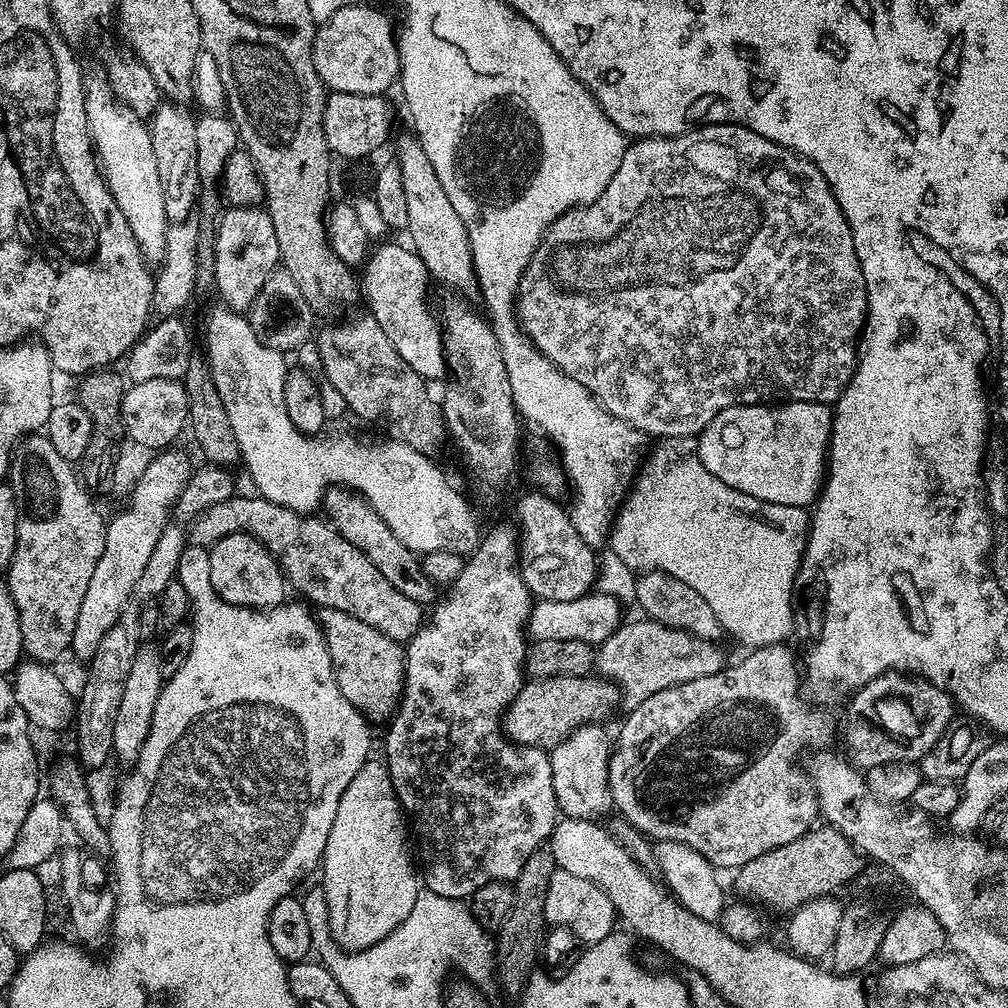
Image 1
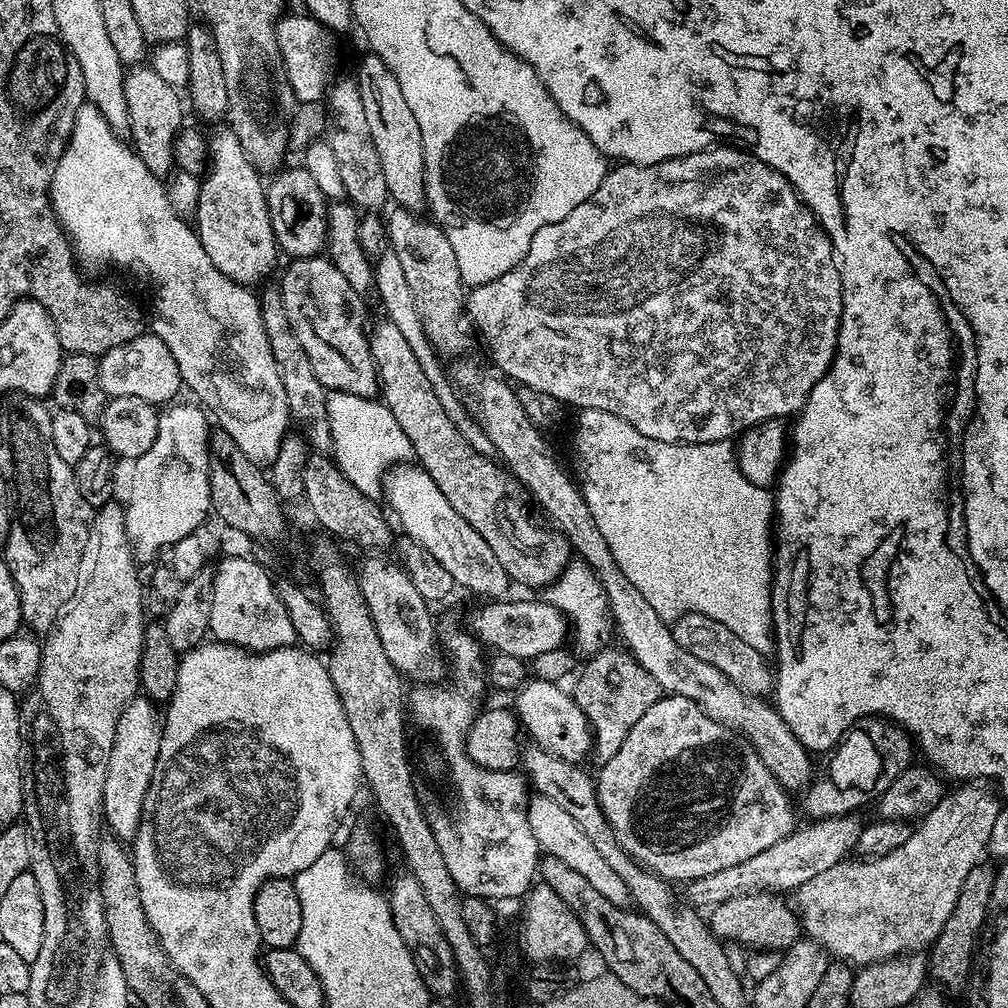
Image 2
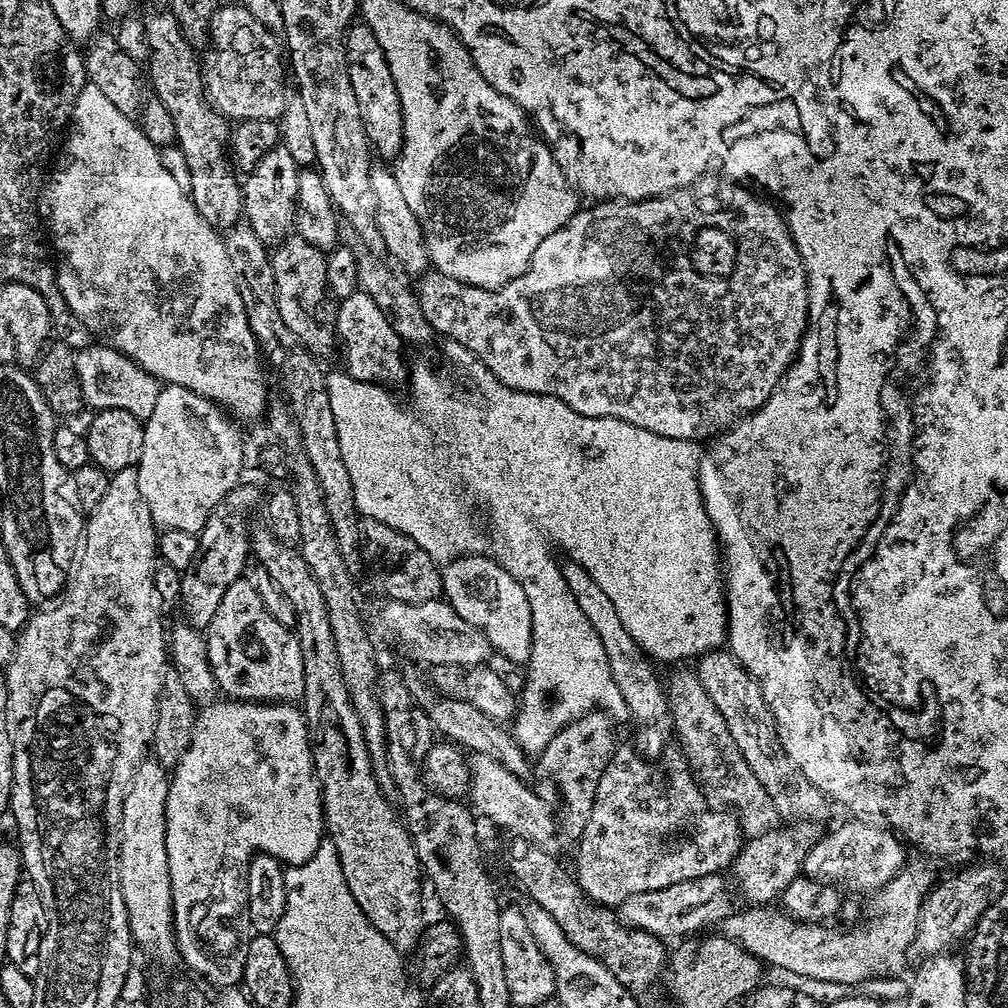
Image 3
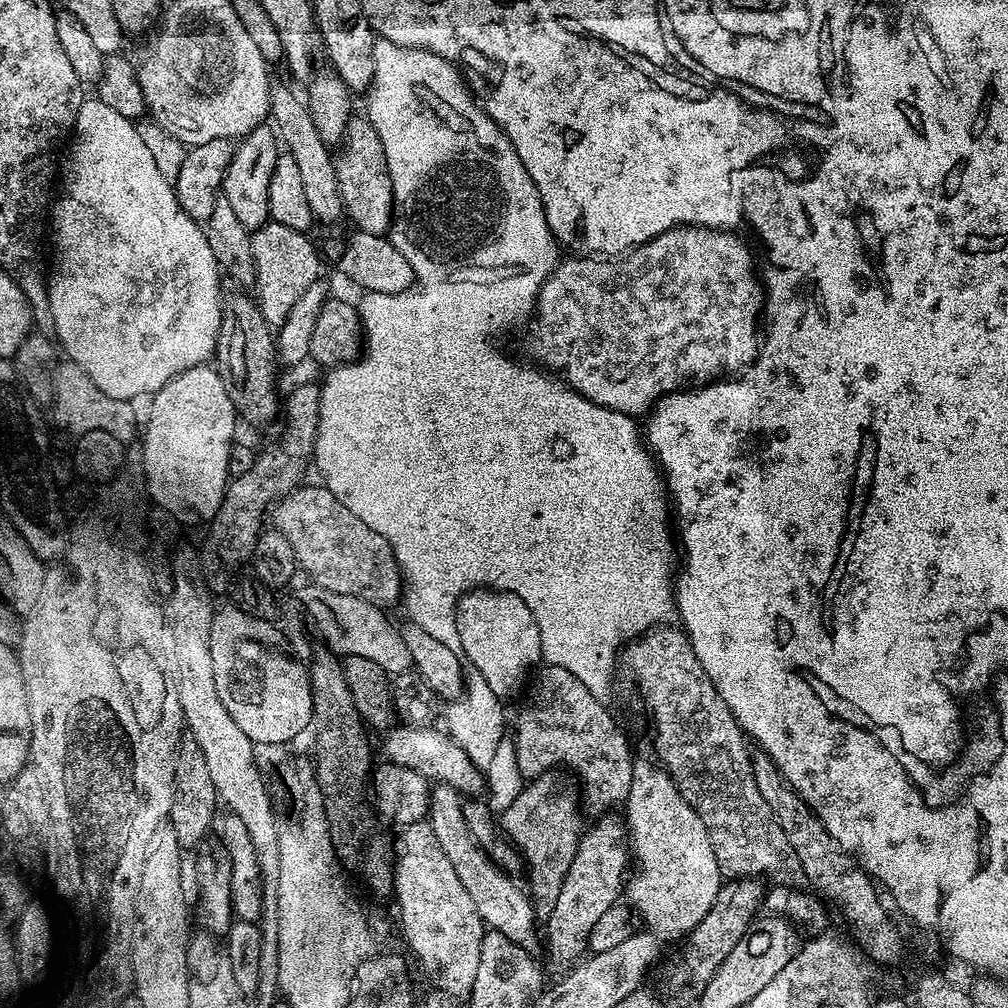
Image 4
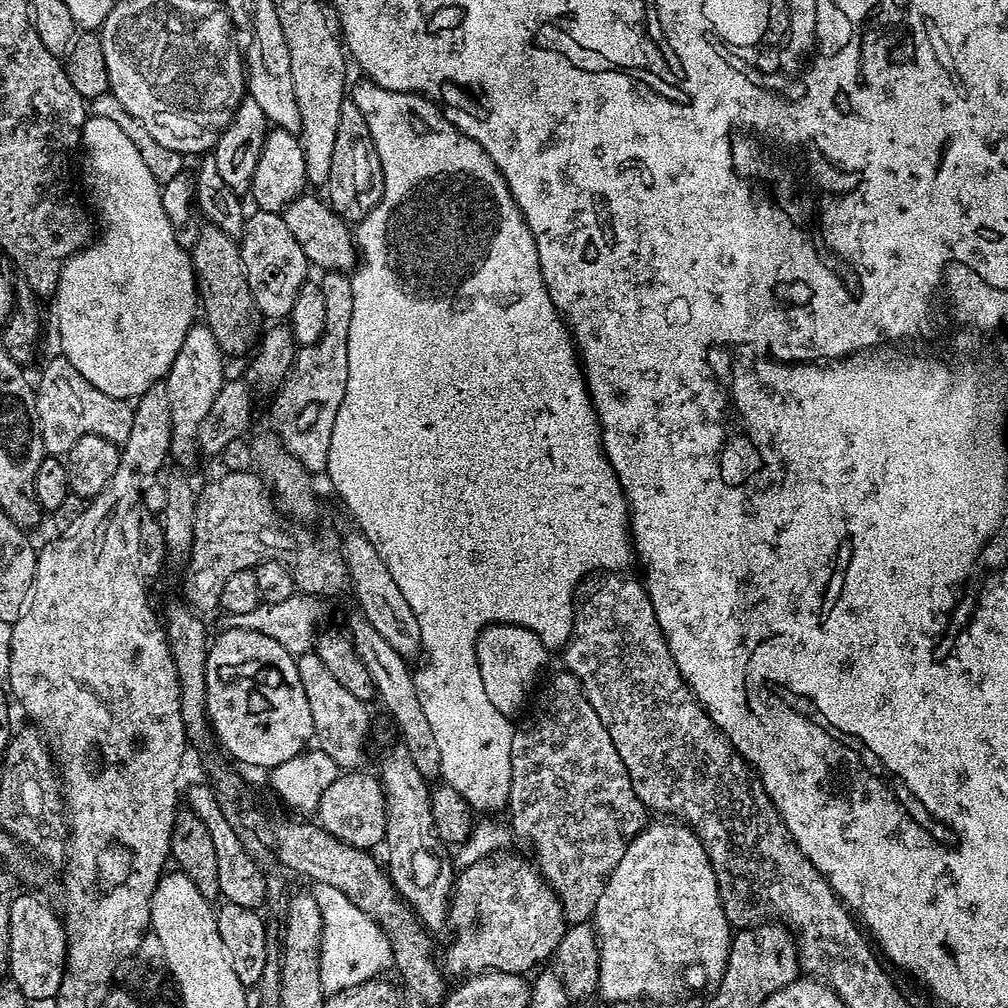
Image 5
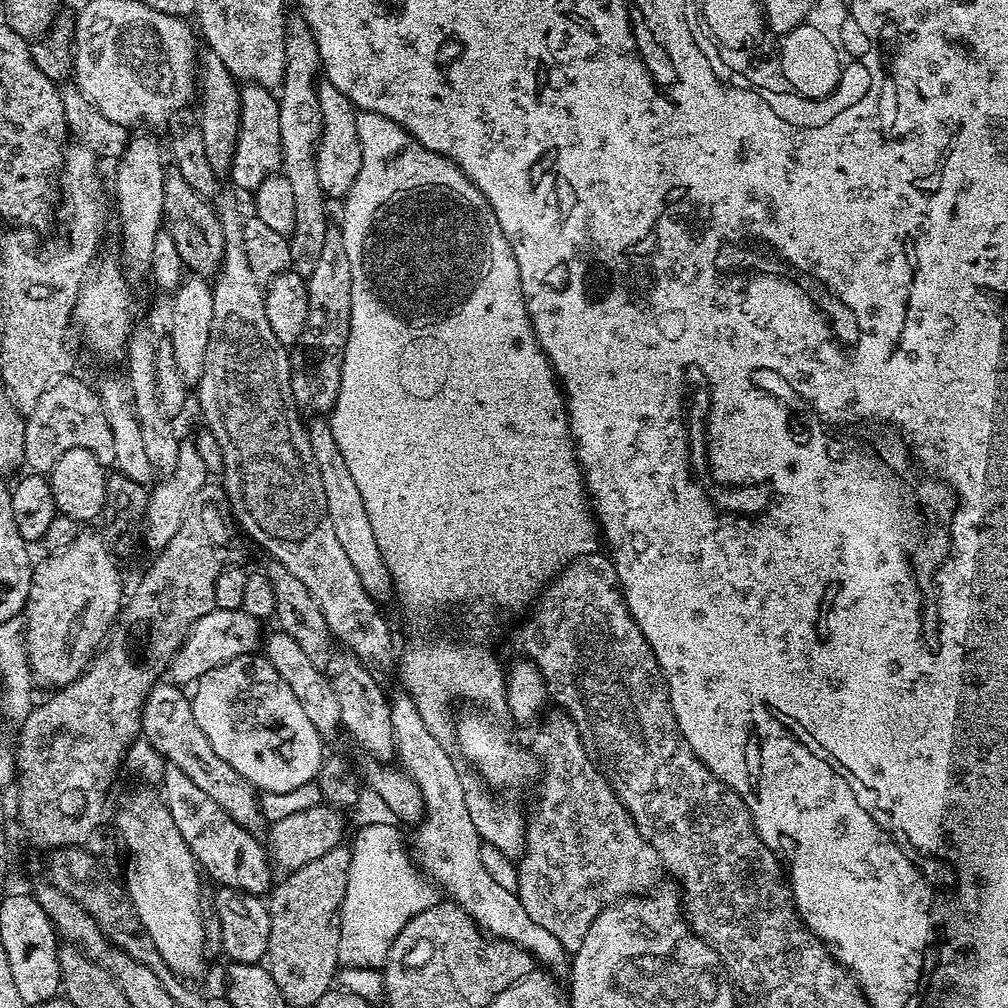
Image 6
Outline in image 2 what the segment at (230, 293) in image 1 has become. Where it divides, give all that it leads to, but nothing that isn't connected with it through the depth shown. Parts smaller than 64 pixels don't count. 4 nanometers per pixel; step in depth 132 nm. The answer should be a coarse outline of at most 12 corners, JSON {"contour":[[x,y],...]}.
{"contour":[[231,127],[208,140],[194,227],[226,278],[278,257],[266,184]]}

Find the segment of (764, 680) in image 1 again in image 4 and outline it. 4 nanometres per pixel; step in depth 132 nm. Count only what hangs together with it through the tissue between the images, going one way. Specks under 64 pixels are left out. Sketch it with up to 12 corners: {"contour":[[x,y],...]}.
{"contour":[[608,814],[581,835],[548,952],[575,965],[625,891],[630,840]]}

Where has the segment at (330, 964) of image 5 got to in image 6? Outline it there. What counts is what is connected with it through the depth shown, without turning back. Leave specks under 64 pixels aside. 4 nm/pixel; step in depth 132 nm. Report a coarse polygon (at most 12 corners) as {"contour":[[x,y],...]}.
{"contour":[[392,824],[350,844],[338,958],[383,969],[438,903]]}

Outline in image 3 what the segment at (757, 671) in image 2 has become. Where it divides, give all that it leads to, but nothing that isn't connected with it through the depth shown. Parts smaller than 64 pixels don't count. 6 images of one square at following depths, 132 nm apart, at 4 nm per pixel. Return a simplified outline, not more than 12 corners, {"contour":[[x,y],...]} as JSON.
{"contour":[[727,650],[695,665],[784,822],[830,801],[786,754],[759,682]]}

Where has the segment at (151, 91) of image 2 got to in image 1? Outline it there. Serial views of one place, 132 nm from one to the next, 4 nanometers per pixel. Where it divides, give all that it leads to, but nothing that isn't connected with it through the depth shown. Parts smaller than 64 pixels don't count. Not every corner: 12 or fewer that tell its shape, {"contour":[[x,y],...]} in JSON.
{"contour":[[164,102],[148,124],[172,224],[202,192],[197,117]]}

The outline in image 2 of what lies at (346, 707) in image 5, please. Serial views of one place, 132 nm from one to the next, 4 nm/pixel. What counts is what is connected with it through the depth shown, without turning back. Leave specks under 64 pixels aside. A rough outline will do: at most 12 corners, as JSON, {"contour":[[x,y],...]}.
{"contour":[[539,794],[528,802],[541,853],[578,870],[606,902],[629,903],[578,822]]}

